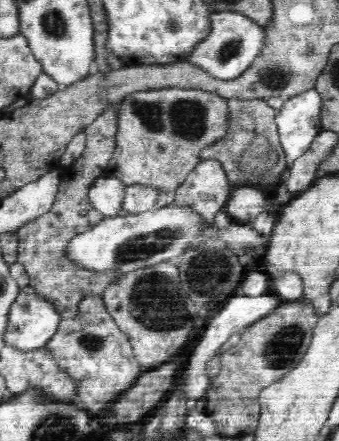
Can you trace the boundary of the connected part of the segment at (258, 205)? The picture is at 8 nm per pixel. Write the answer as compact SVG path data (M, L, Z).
M245 184L233 191L223 210L229 219L241 219L246 220L246 223L253 223L253 219L269 207L267 203L269 201L265 199L265 193L261 188Z

